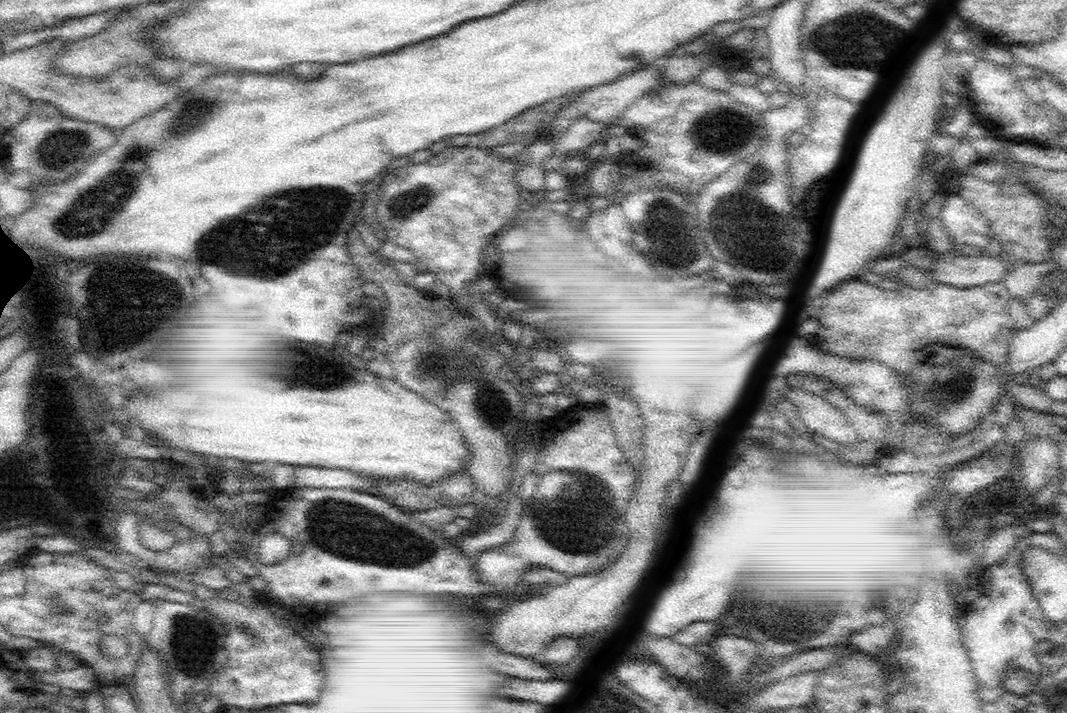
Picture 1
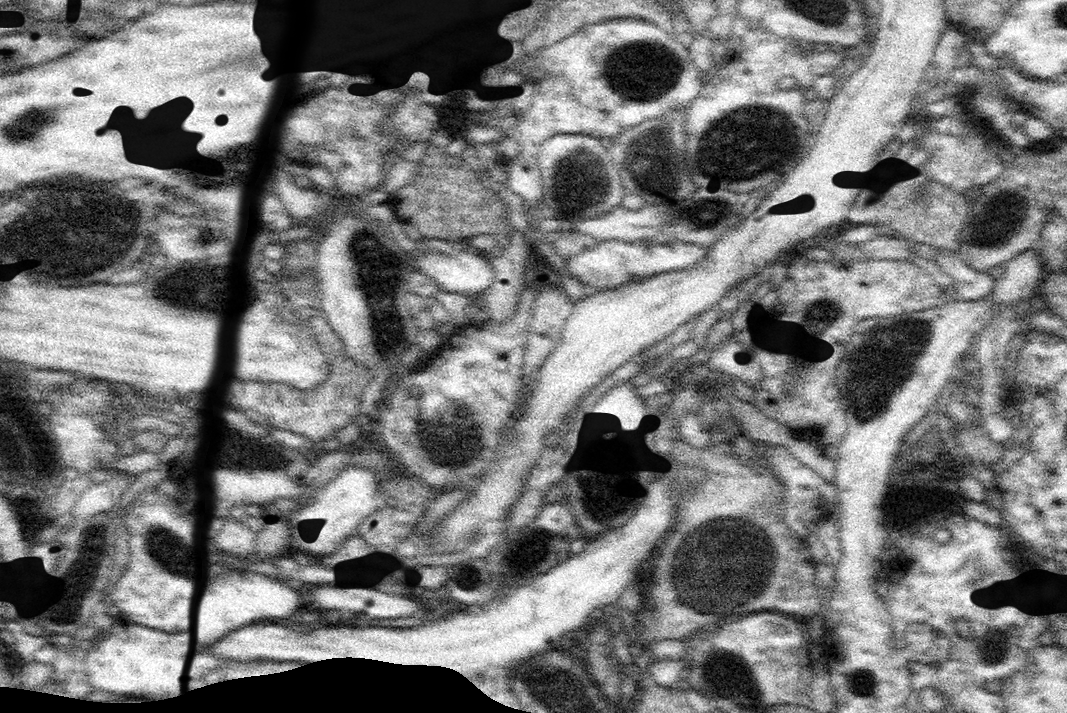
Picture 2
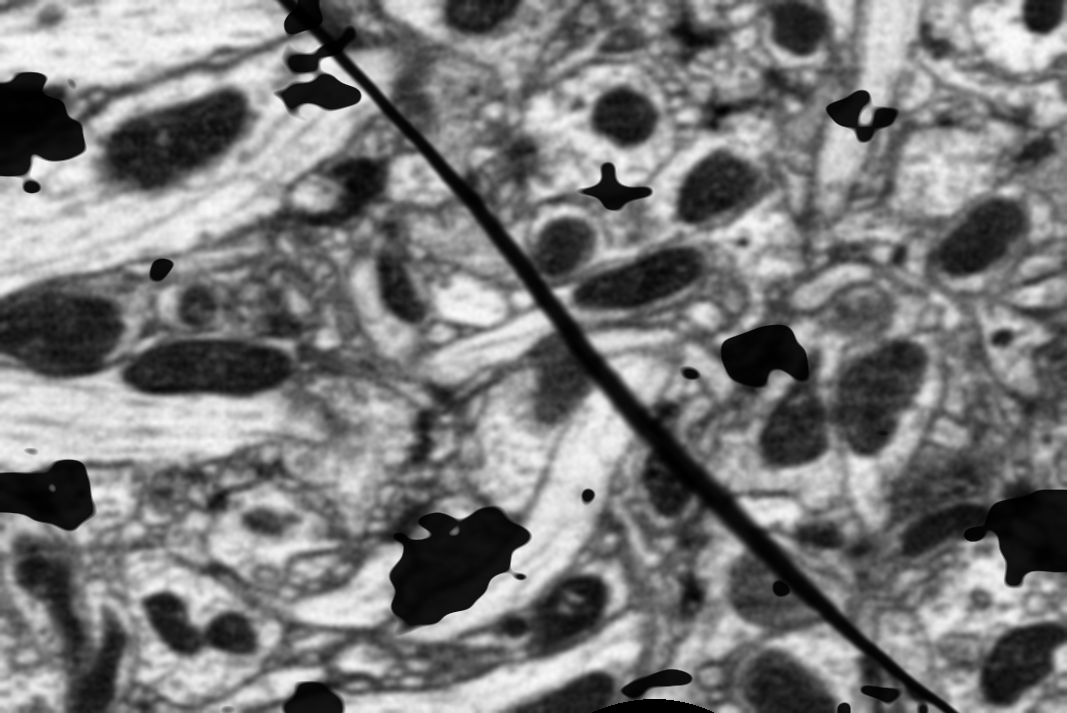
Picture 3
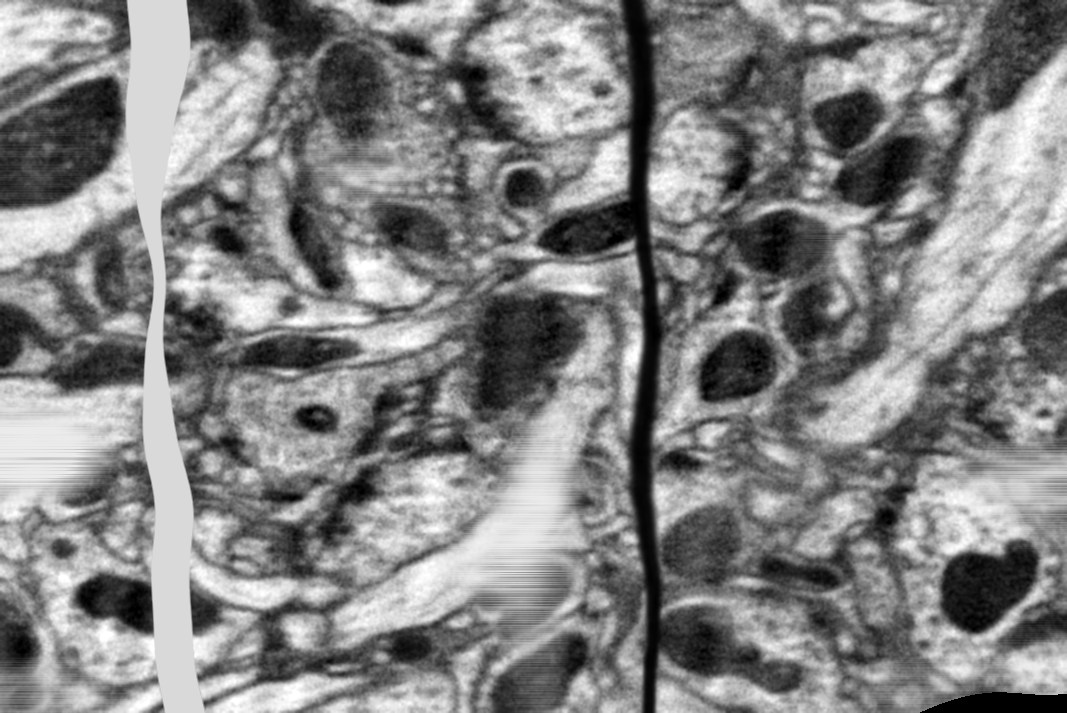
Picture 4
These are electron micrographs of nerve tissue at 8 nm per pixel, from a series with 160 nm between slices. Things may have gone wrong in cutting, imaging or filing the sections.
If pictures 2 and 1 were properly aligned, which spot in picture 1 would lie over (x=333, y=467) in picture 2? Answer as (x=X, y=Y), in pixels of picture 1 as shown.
(x=461, y=550)

